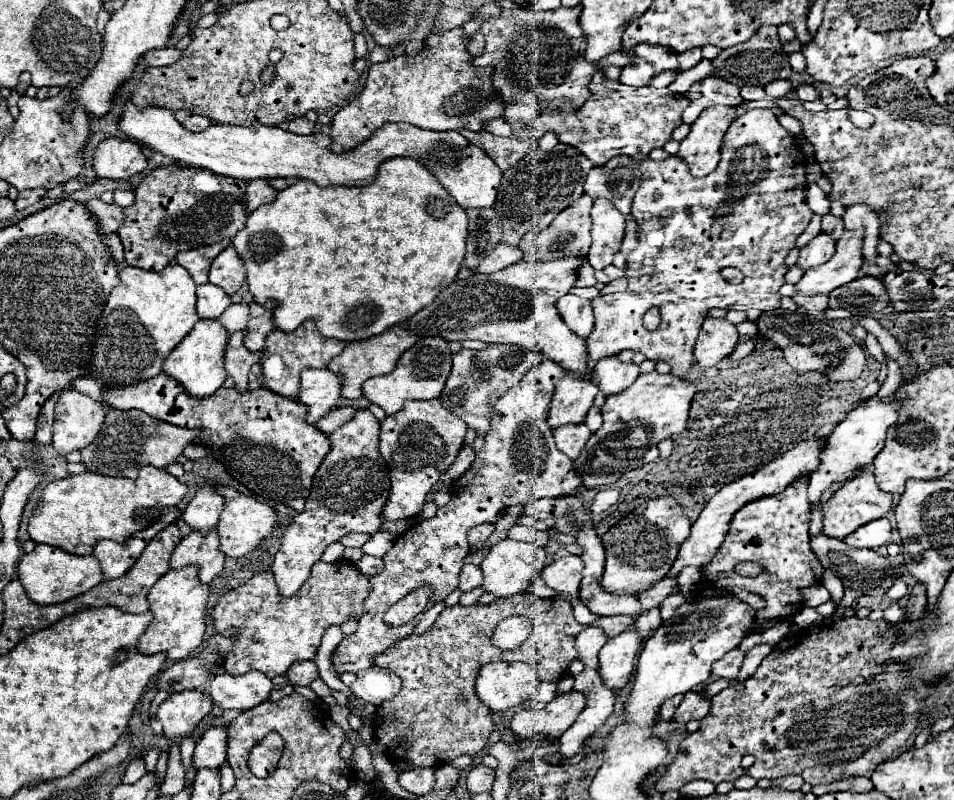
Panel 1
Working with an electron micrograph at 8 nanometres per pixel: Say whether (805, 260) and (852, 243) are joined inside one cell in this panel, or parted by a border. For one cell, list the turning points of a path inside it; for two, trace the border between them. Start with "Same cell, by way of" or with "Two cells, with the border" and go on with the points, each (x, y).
Two cells, with the border (804, 271), (826, 264), (835, 254), (837, 241)

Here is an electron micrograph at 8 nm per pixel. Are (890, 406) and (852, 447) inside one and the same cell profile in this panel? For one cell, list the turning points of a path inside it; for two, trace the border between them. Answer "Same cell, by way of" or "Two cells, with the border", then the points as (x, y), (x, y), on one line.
Same cell, by way of (871, 428)

